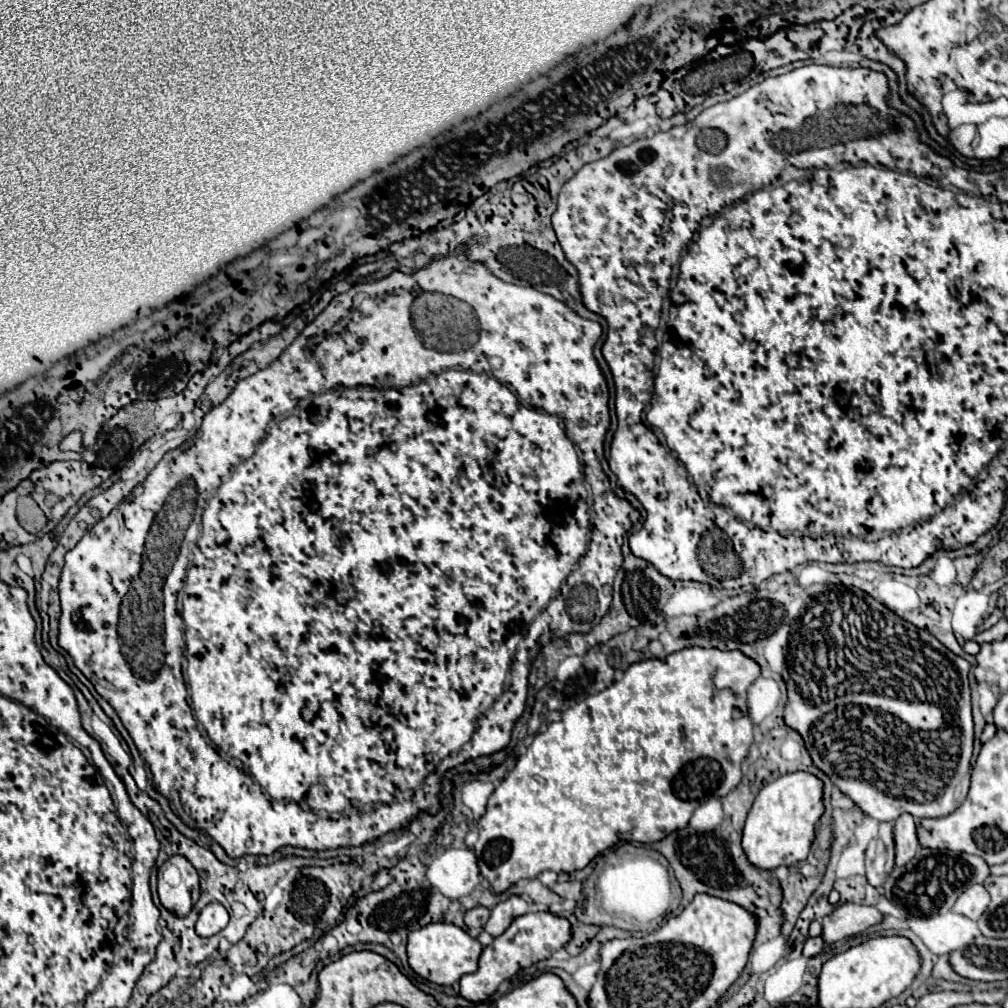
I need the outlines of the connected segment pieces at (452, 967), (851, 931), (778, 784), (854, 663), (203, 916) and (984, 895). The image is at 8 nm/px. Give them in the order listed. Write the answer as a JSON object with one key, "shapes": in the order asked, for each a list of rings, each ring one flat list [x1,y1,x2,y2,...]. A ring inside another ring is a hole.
{"shapes":[[[430,923,408,935,408,963,422,979,438,985,454,985,462,975,478,969,480,943,452,923]],[[844,903,822,919,822,939,830,945,844,937,862,933,870,925,882,921,882,913,876,907]],[[788,773,764,785,756,795,744,825,742,849,748,861,754,867,770,871,780,865,790,867,796,865,800,859,806,859,814,839,814,827,822,811,822,781,810,773]],[[842,583,824,585,822,591,808,599,800,639,816,639,816,643,810,643,816,659,816,667,810,673,820,673,820,681,814,683,816,687,810,689,810,695,804,695,792,685,784,721,802,735,806,749,818,753,822,765,816,767,866,815,878,821,894,821,902,813,910,813,914,819,940,817,960,807,968,795,972,771,970,663,948,651,934,635,900,619,864,591,844,587],[836,611,850,611,850,615,846,617],[836,631,840,631,840,639,834,635]],[[208,903,196,921,196,933,200,937,212,937,228,925,228,911,222,903]],[[972,885,972,887,968,887,968,891,964,891,958,897,958,901,954,903,954,911,976,921,986,911,988,903,990,903,990,895,988,895,986,887,984,885]]]}

